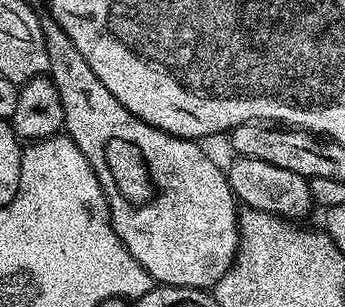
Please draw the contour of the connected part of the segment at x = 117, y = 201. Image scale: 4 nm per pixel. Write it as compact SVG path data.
M51 17L45 18L43 25L48 49L47 74L50 76L52 84L58 89L58 97L62 101L62 109L64 110L63 130L68 138L74 141L74 145L78 145L78 149L86 157L90 169L94 172L96 180L100 182L101 188L104 190L110 209L110 217L114 225L114 233L118 233L122 245L126 245L126 249L130 249L134 261L138 261L138 265L142 265L142 269L146 269L146 273L150 273L150 277L157 284L166 287L215 288L216 283L222 281L222 277L226 277L226 273L236 259L236 251L240 248L238 200L235 193L230 189L226 172L214 165L206 157L197 140L180 139L177 135L166 133L162 129L158 129L154 125L134 117L134 113L130 113L126 109L126 105L122 105L122 101L118 101L118 97L114 97L114 93L110 93L110 89L106 89L106 85L102 85L102 81L98 81L98 76L95 75L94 69L90 69L90 65L86 65L86 57L82 57L82 53L78 53L78 45L74 45L74 41L70 41L70 37L66 37L66 33L59 27L55 19Z

